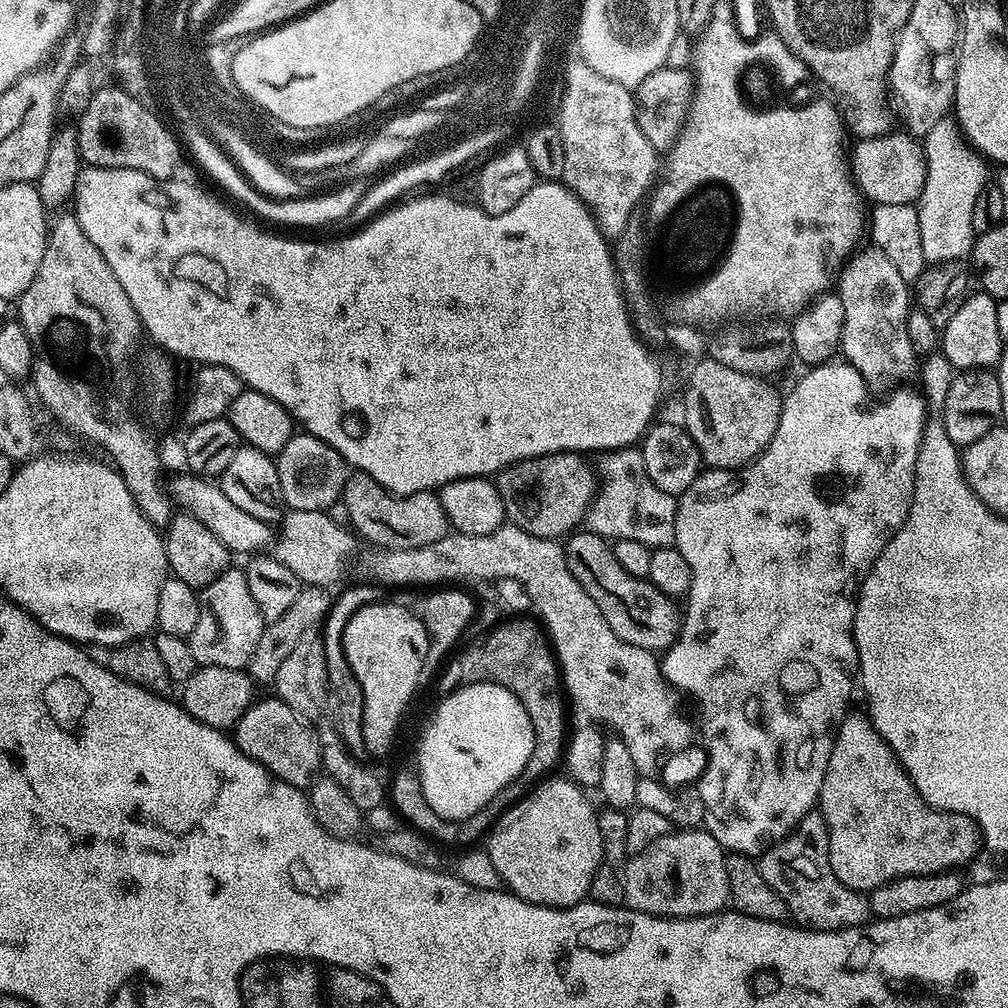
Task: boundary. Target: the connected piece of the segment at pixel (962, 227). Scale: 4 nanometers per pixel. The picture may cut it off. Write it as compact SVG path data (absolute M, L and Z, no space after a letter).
M948 116L927 132L922 147L927 170L917 209L924 258L932 266L955 263L971 255L976 237L973 230L974 201L988 182L988 166L984 158L966 143L959 124Z

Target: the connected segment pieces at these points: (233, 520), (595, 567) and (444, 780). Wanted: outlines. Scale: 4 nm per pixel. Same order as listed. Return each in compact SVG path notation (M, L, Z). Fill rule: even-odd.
M191 474L183 475L178 477L173 484L171 481L170 484L170 492L175 503L179 507L181 504L184 507L181 509L187 515L198 518L198 522L202 522L202 526L206 526L210 530L210 534L214 534L214 538L218 538L218 542L222 542L222 546L228 548L229 553L260 554L273 547L273 525L267 524L265 520L254 518L254 514L246 514L246 510L234 506L234 502L230 502L230 498L226 498L224 489L215 483Z
M577 530L563 541L562 547L570 574L578 580L578 586L594 598L594 606L598 606L606 626L610 626L622 642L653 654L671 648L680 636L682 623L681 609L676 609L677 601L673 597L662 594L649 579L639 580L626 574L626 570L618 566L618 558L614 558L611 543L597 532Z
M465 683L457 692L452 692L440 705L436 708L436 713L432 716L432 721L428 724L428 729L424 732L424 737L420 740L420 768L418 767L418 775L420 778L420 788L424 792L426 802L434 810L434 814L438 814L447 820L465 820L469 818L475 811L482 810L494 798L494 794L498 794L503 788L509 787L513 780L520 779L520 773L524 771L524 767L528 765L530 754L534 750L534 730L531 728L530 718L523 708L522 702L510 690L501 685L493 683Z

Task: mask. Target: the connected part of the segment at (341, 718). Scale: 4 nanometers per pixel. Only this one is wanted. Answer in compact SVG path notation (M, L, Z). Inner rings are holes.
M375 583L372 584L356 584L353 588L346 589L340 597L337 595L333 599L332 607L328 609L327 616L322 621L328 687L331 699L334 701L334 708L336 704L336 724L340 727L340 735L338 736L348 752L356 758L368 756L368 751L362 738L364 699L362 698L362 686L358 686L358 678L354 678L354 670L344 653L344 628L350 622L350 618L354 618L354 614L358 610L362 610L367 604L377 603L381 599L379 592L381 589Z

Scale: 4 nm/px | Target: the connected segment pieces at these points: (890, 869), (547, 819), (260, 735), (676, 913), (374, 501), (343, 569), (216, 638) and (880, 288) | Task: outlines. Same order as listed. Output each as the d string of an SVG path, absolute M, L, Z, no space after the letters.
M849 714L839 721L838 727L834 732L836 741L830 754L830 762L826 766L826 774L822 778L822 790L818 801L818 810L824 816L824 821L828 824L828 857L830 866L834 874L838 874L840 881L847 888L854 888L858 892L865 894L871 893L872 889L882 886L891 880L897 880L900 876L921 876L922 874L934 874L935 872L946 872L949 870L959 869L959 864L964 864L967 860L972 860L976 856L976 851L982 848L982 837L980 827L966 814L957 812L939 812L937 808L932 808L918 794L918 790L906 774L906 770L900 764L900 760L892 753L892 747L887 744L876 732L876 727L867 715Z
M545 779L537 783L523 800L500 815L486 836L486 849L498 870L503 887L520 900L528 904L540 904L544 908L572 908L581 903L588 896L590 882L604 858L602 834L596 821L597 809L592 809L591 802L584 797L587 796L585 789L572 783L571 779L563 779Z
M257 699L245 709L234 725L234 743L238 751L261 764L275 779L301 790L307 789L322 768L322 740L312 733L313 725L301 720L286 702L271 699Z
M707 830L699 831L667 832L623 865L624 904L627 907L648 916L687 918L711 916L729 903L725 849Z
M353 471L342 499L350 510L351 527L370 543L377 544L380 550L430 546L430 542L438 542L450 532L446 510L442 510L442 502L435 491L393 496L365 472Z
M289 511L278 530L275 558L294 570L301 585L331 589L332 584L338 583L347 574L352 564L352 555L356 552L357 537L345 525L331 520L327 512Z
M225 568L223 574L214 578L210 586L199 589L199 593L198 626L194 626L190 637L197 665L243 669L254 654L254 646L258 646L258 638L265 625L258 602L254 602L250 594L244 568Z
M875 246L857 249L839 271L837 295L842 298L843 334L840 352L843 359L867 380L900 378L915 371L918 353L910 344L906 318L912 309L910 284L903 280L895 265Z

